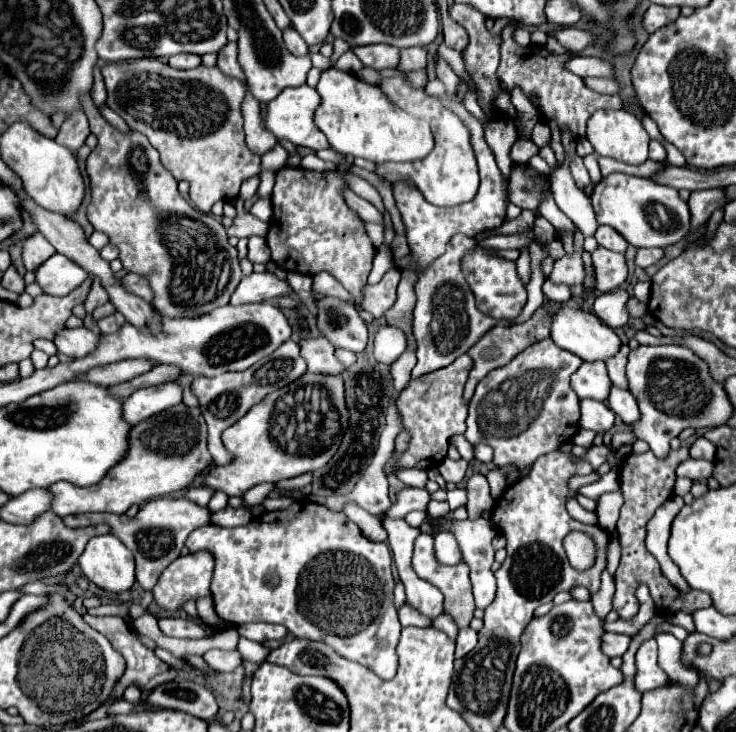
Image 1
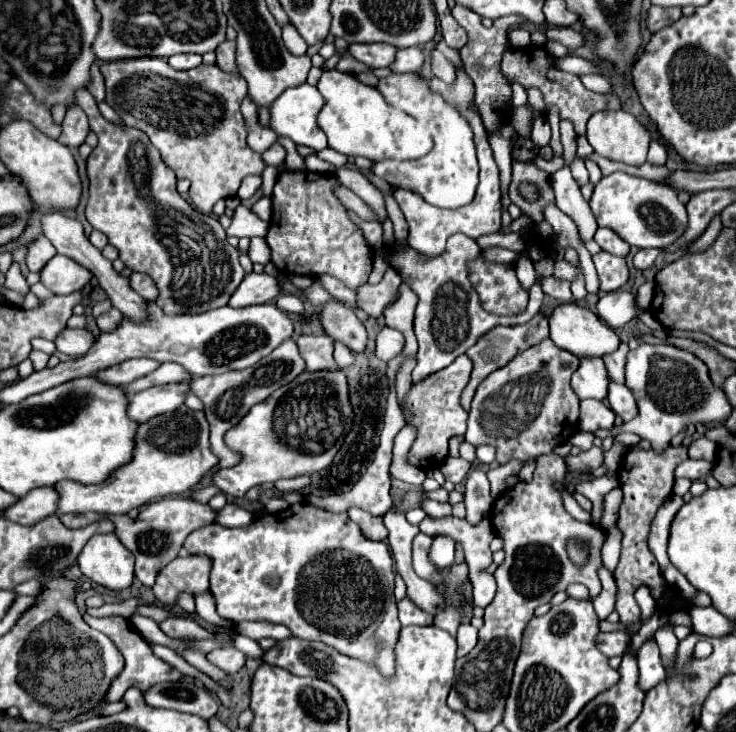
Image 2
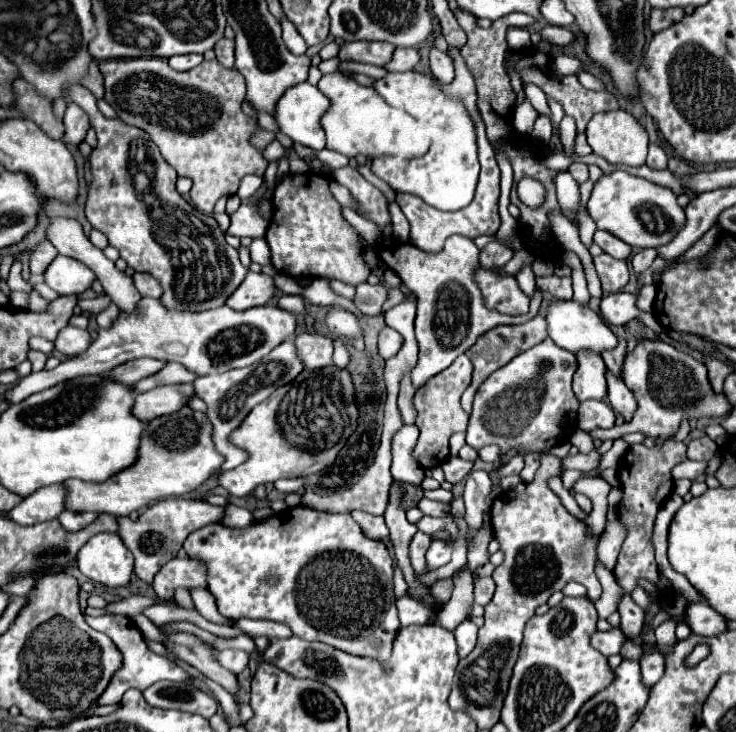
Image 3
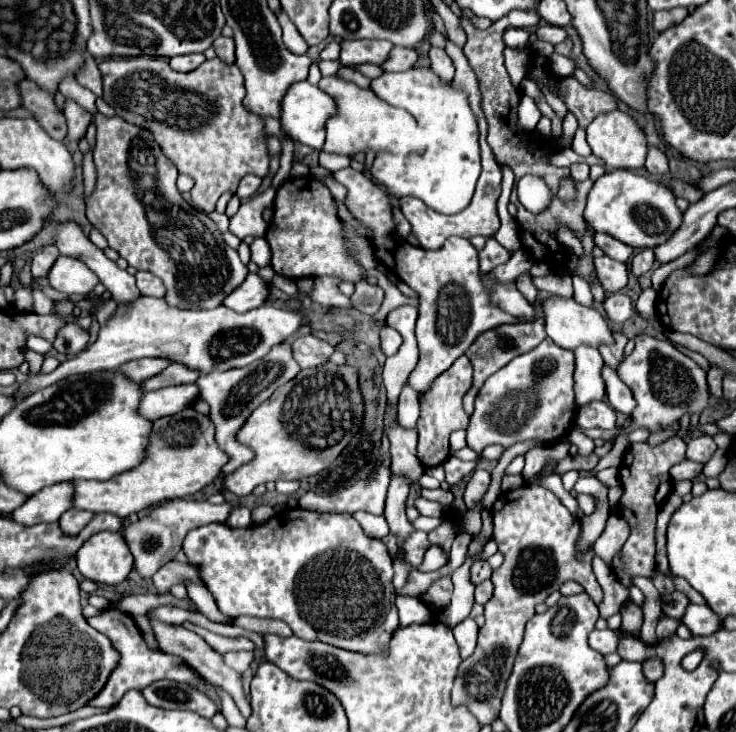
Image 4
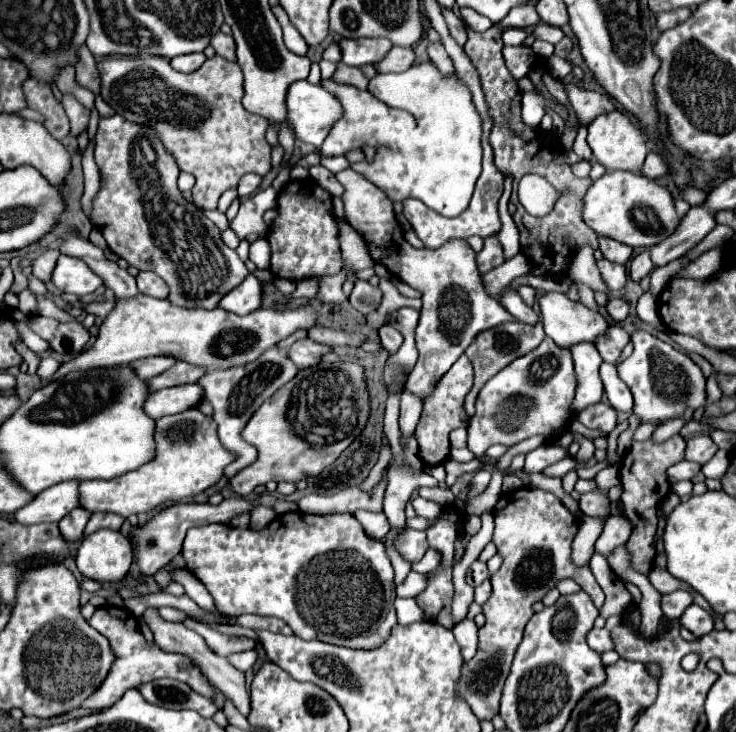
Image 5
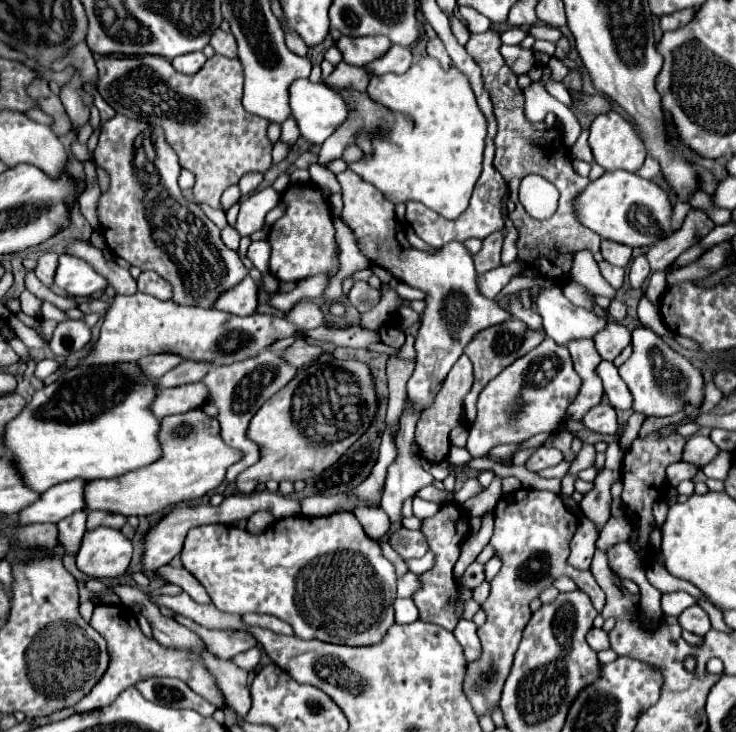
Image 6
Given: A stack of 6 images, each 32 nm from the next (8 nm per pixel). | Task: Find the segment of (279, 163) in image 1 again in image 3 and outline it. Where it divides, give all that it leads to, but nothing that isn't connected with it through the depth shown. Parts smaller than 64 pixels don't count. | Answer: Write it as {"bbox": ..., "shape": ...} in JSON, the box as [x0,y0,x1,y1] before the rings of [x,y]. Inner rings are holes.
{"bbox":[264,140,286,162],"shape":[[[274,140],[274,142],[264,150],[264,158],[268,158],[268,162],[278,162],[280,158],[284,158],[284,154],[286,154],[286,150],[284,150],[284,146],[282,146],[278,140]]]}

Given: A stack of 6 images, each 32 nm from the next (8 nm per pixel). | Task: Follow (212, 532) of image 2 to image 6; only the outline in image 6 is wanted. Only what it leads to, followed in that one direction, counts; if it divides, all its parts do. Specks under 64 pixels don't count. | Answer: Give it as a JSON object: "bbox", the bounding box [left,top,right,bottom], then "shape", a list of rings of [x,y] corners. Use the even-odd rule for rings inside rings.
{"bbox":[182,512,396,646],"shape":[[[352,512],[332,516],[286,516],[272,522],[264,532],[252,534],[226,524],[192,528],[182,548],[184,568],[206,588],[214,606],[230,614],[270,614],[294,628],[304,640],[322,640],[344,646],[376,646],[396,622],[392,614],[392,588],[396,598],[396,574],[376,540],[368,538]]]}

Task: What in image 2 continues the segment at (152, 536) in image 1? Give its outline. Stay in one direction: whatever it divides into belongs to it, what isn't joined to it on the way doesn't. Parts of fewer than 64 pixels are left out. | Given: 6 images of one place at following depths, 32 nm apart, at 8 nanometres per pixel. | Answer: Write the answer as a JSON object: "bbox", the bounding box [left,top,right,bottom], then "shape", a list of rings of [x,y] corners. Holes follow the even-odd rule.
{"bbox":[60,498,216,588],"shape":[[[162,498],[162,500],[146,504],[136,520],[132,520],[128,516],[110,516],[110,514],[102,516],[102,514],[92,514],[92,512],[88,512],[88,514],[64,514],[64,516],[60,516],[60,520],[68,528],[84,528],[88,524],[100,522],[102,518],[108,518],[114,524],[114,534],[136,556],[136,578],[144,586],[150,588],[150,586],[154,586],[160,570],[178,556],[186,536],[190,532],[198,530],[200,526],[214,522],[214,516],[216,516],[216,512],[210,506],[198,504],[190,498]]]}

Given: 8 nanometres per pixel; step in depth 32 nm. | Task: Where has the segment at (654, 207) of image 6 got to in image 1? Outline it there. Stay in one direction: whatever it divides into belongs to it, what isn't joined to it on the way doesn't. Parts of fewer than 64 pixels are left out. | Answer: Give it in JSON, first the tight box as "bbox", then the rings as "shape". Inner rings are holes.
{"bbox":[592,174,690,248],"shape":[[[610,174],[594,186],[592,206],[598,224],[612,226],[634,248],[666,248],[684,240],[690,232],[690,210],[678,190],[656,184],[648,178]]]}

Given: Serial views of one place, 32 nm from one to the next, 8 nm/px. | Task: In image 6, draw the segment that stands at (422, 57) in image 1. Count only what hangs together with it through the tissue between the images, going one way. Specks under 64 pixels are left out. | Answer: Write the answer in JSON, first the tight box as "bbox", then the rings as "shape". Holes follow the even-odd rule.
{"bbox":[366,46,412,74],"shape":[[[392,46],[390,48],[390,52],[386,52],[384,54],[384,58],[380,58],[380,60],[374,60],[370,66],[366,66],[366,68],[370,68],[374,74],[386,74],[386,72],[396,72],[396,74],[400,74],[400,72],[406,72],[410,66],[412,66],[412,50],[410,48],[404,48],[404,46]]]}

